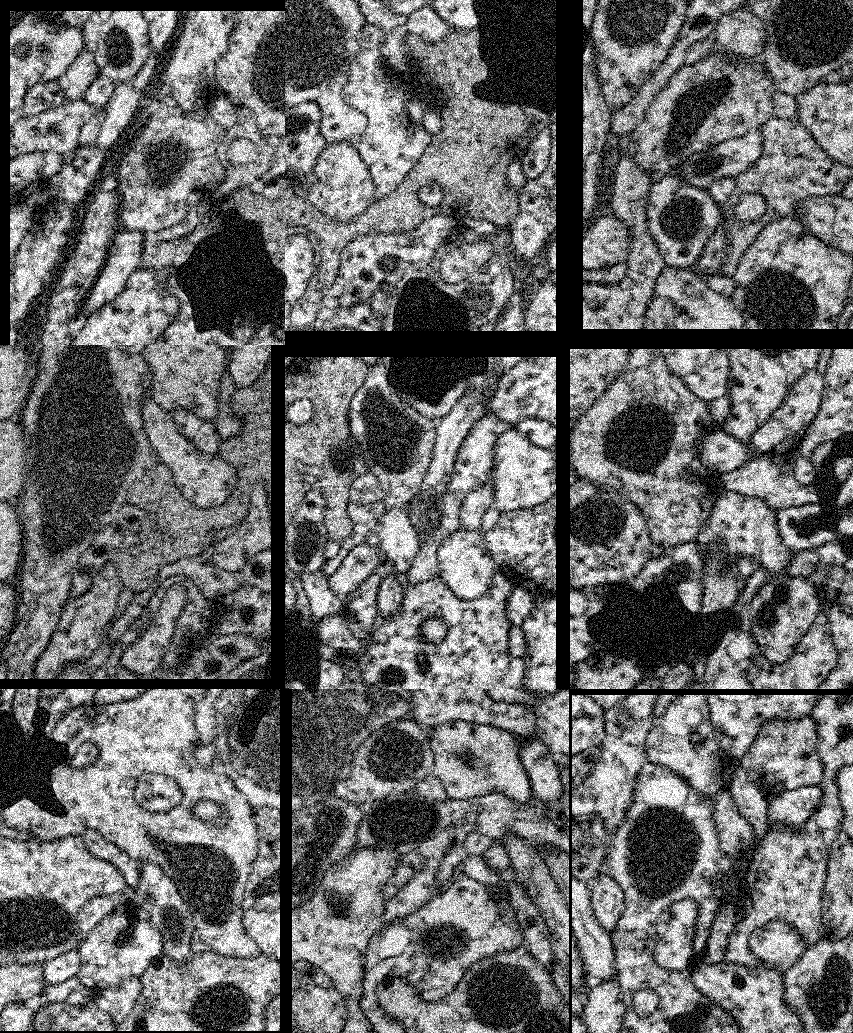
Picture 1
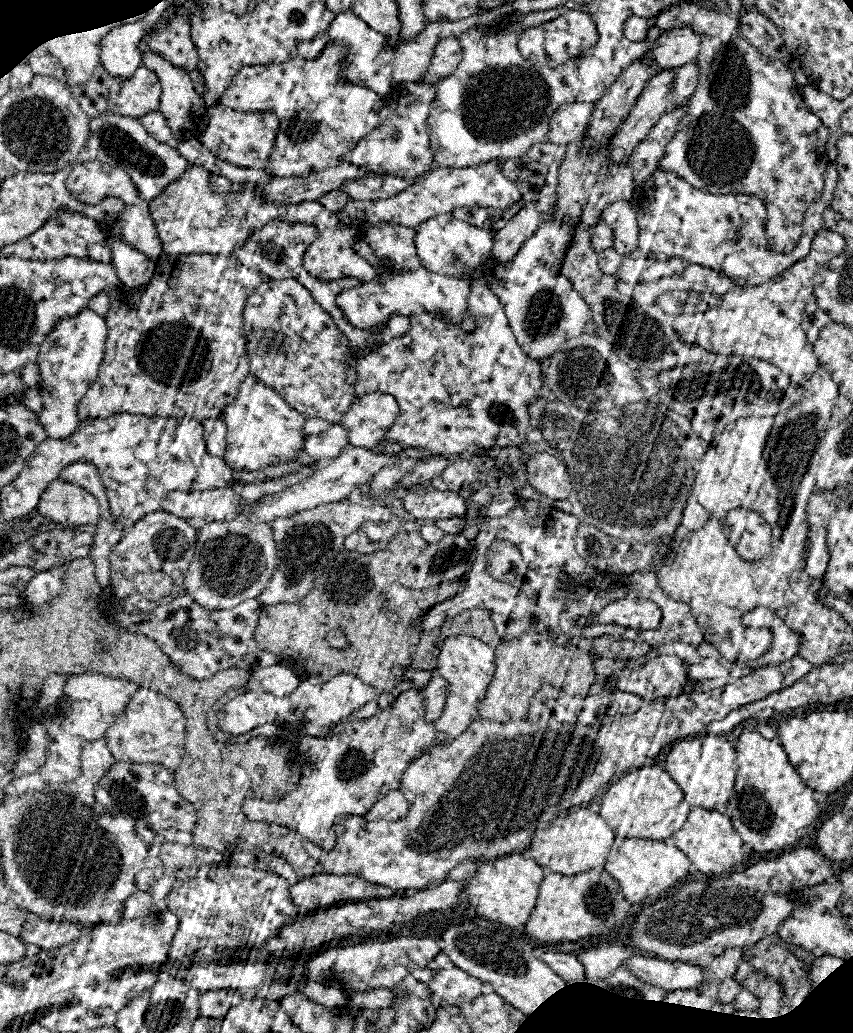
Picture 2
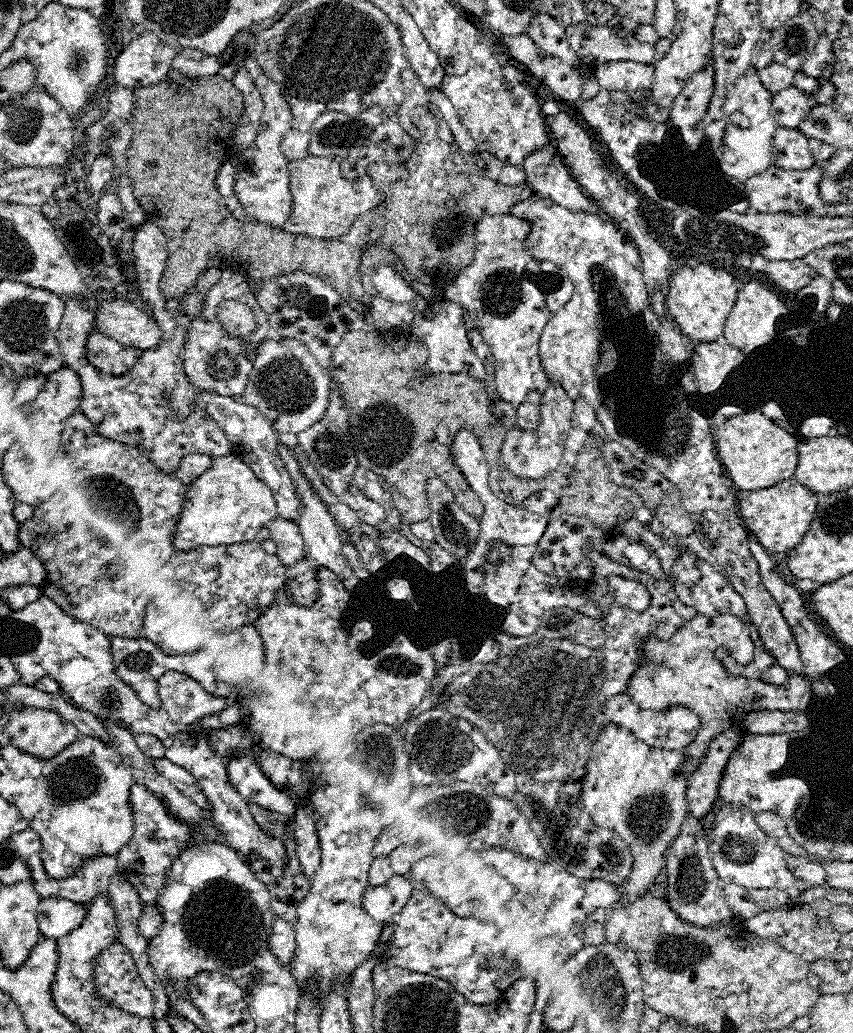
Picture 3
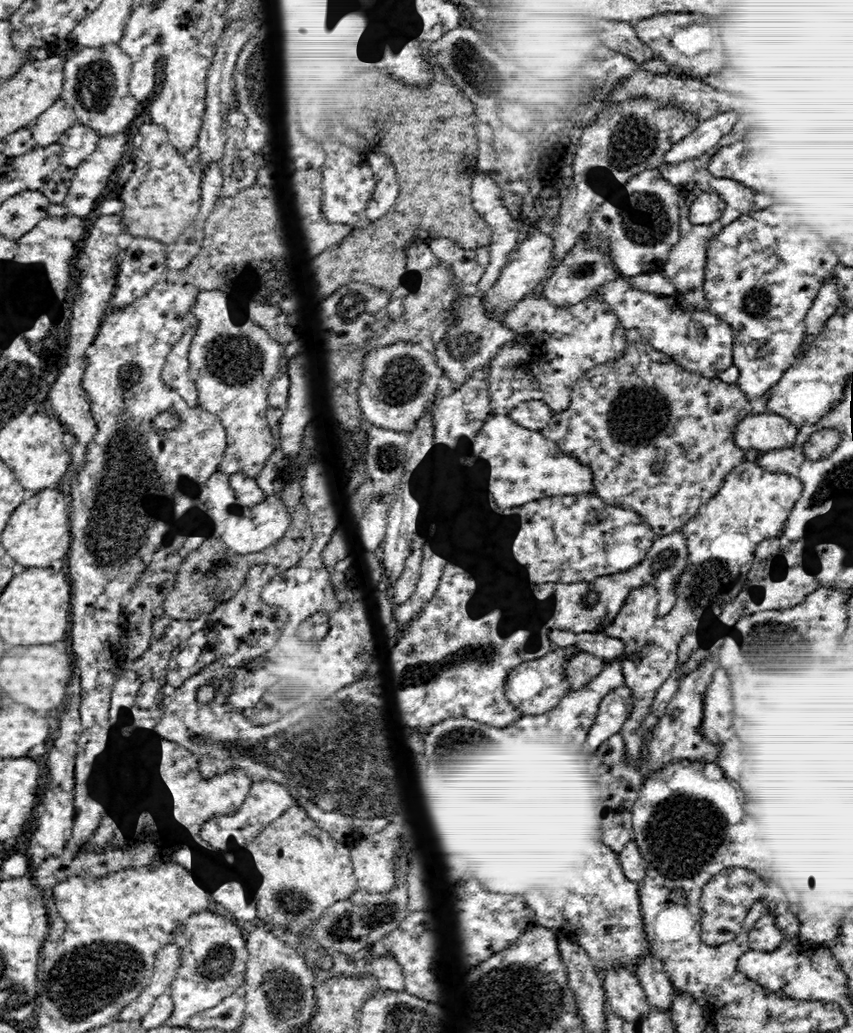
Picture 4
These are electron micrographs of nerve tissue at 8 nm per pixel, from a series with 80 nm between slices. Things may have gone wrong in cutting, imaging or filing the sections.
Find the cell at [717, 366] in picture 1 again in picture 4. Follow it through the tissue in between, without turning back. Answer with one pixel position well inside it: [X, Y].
[700, 342]

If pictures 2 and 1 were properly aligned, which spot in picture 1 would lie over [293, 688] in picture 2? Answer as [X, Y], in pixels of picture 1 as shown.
[290, 324]

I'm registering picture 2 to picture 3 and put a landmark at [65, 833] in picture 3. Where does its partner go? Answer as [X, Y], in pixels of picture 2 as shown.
[326, 74]

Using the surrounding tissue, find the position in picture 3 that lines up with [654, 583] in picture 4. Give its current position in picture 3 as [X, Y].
[158, 680]

